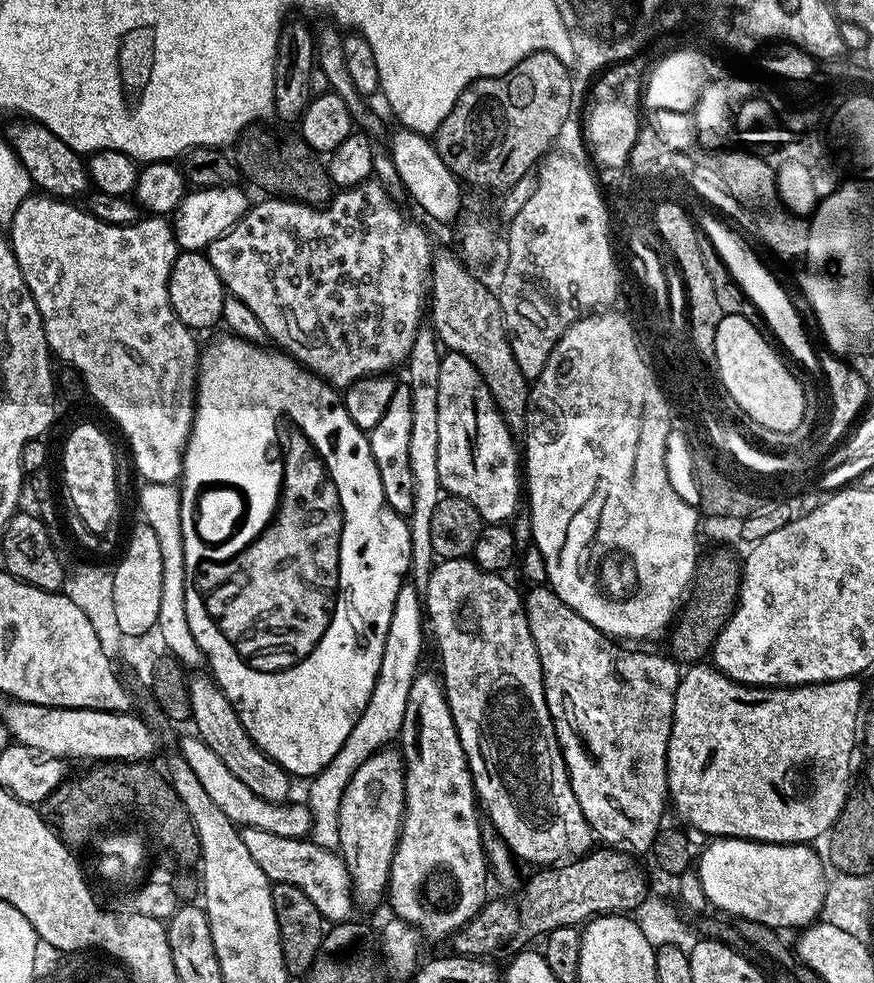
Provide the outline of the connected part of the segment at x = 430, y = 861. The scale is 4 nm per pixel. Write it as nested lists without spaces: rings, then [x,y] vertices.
[[[435,671],[417,672],[414,686],[410,686],[406,718],[402,722],[398,744],[404,757],[406,798],[404,824],[400,827],[400,841],[396,844],[390,866],[386,900],[392,903],[394,916],[415,927],[425,941],[447,941],[453,932],[477,916],[486,903],[484,875],[487,877],[490,869],[485,859],[482,827],[476,817],[478,804],[471,770],[459,744],[458,730],[444,692],[444,681]]]

